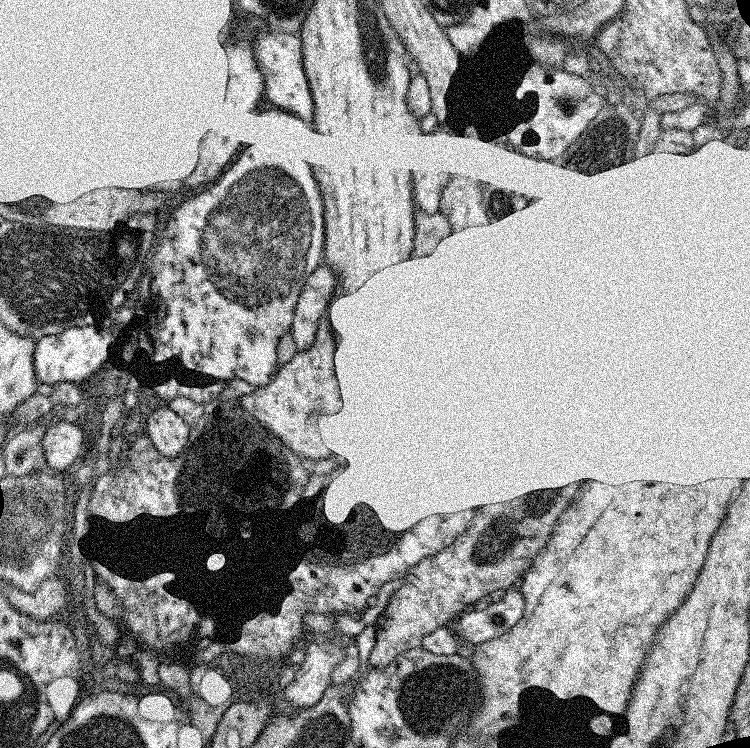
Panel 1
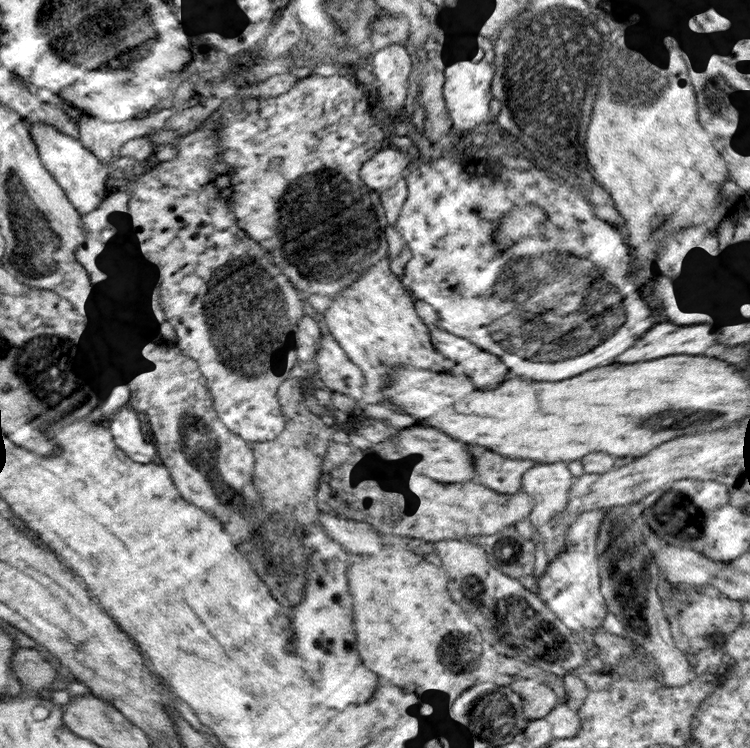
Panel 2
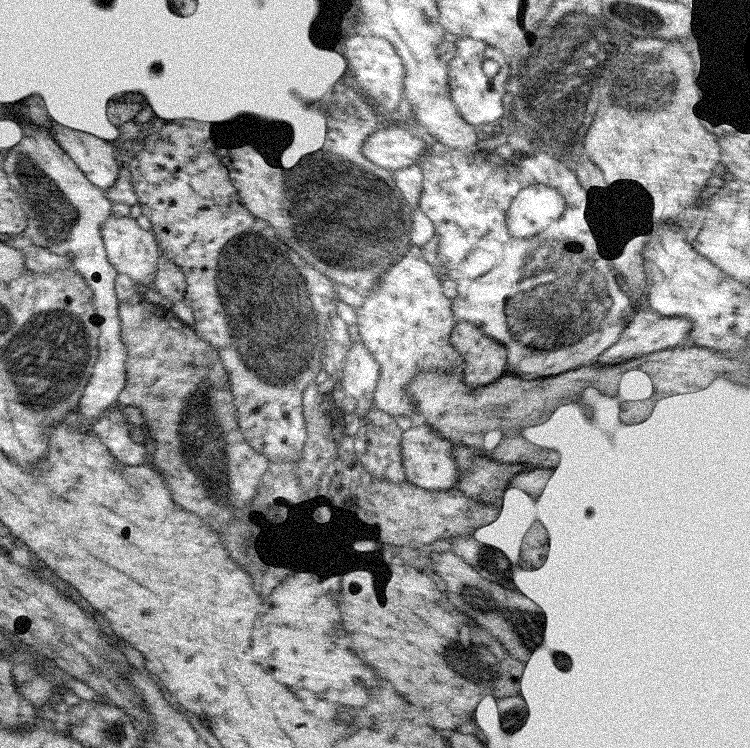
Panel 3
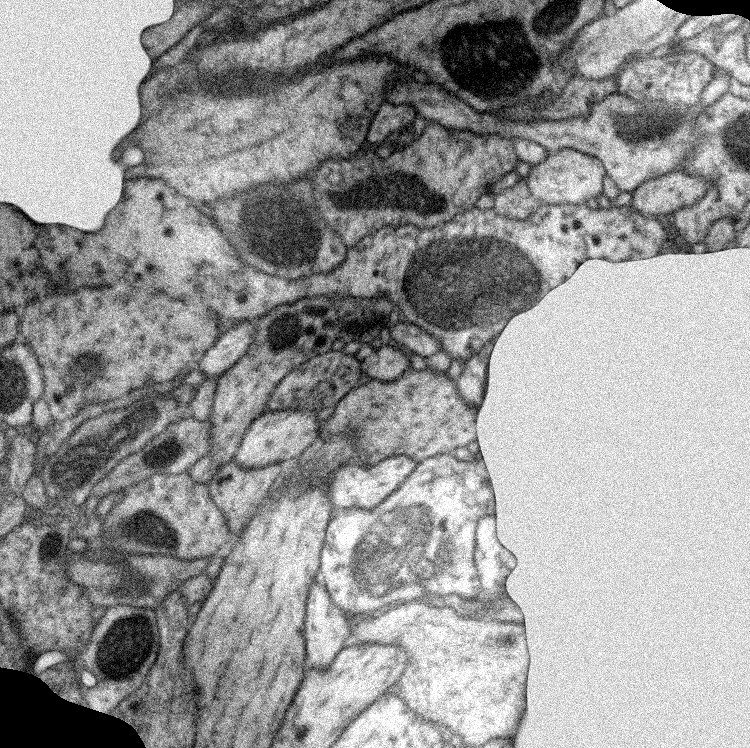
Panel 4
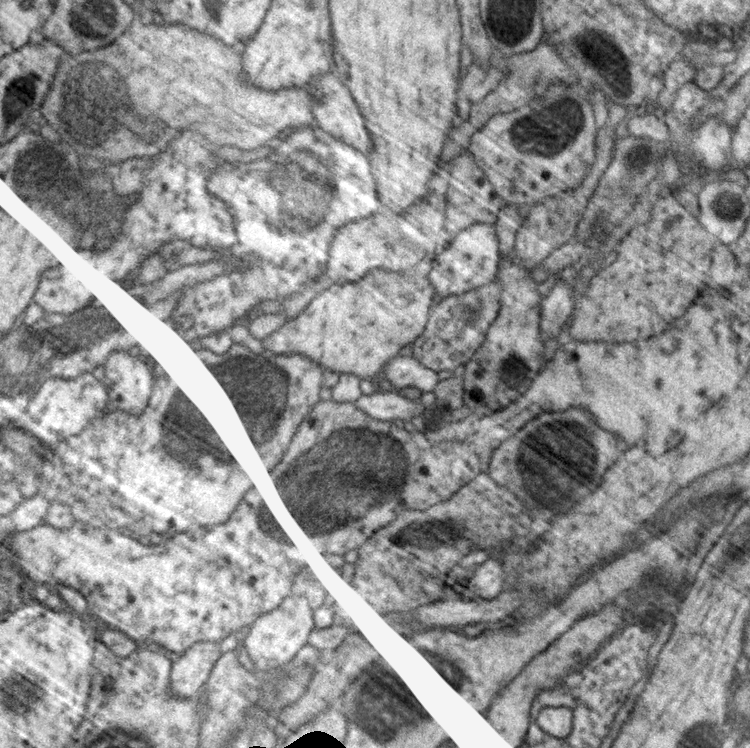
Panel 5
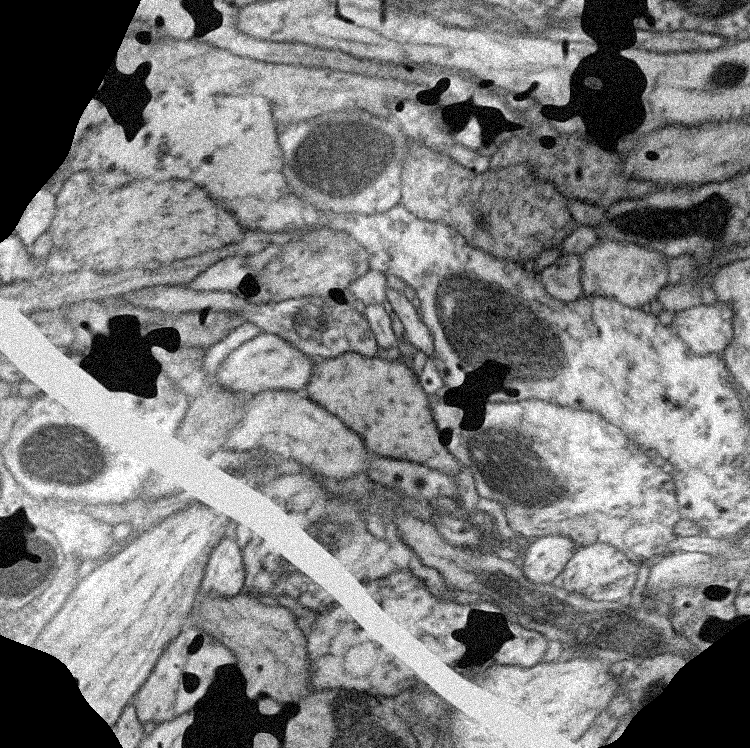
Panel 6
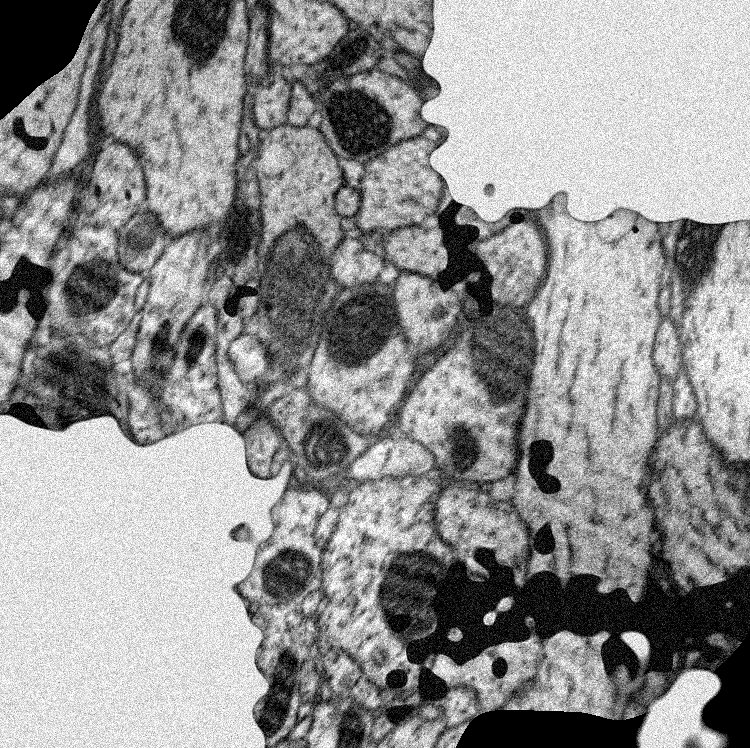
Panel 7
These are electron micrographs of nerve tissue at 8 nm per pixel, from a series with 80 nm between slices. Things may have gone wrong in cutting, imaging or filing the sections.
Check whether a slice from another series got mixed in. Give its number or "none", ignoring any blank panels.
7

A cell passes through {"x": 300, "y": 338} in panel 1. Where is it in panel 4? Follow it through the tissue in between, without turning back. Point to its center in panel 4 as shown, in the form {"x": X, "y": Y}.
{"x": 355, "y": 486}

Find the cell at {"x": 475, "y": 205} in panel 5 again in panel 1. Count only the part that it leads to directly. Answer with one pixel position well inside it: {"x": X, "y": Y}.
{"x": 432, "y": 234}

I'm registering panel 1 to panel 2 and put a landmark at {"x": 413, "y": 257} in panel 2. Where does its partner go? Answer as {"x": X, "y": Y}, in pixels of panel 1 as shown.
{"x": 234, "y": 373}

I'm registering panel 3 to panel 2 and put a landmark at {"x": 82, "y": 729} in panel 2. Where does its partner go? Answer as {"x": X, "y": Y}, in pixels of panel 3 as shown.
{"x": 89, "y": 741}

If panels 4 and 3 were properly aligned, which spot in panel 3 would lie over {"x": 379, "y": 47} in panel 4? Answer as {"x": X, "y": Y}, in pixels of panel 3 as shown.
{"x": 48, "y": 472}

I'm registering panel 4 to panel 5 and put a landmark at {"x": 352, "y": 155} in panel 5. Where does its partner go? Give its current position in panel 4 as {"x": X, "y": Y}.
{"x": 329, "y": 573}

